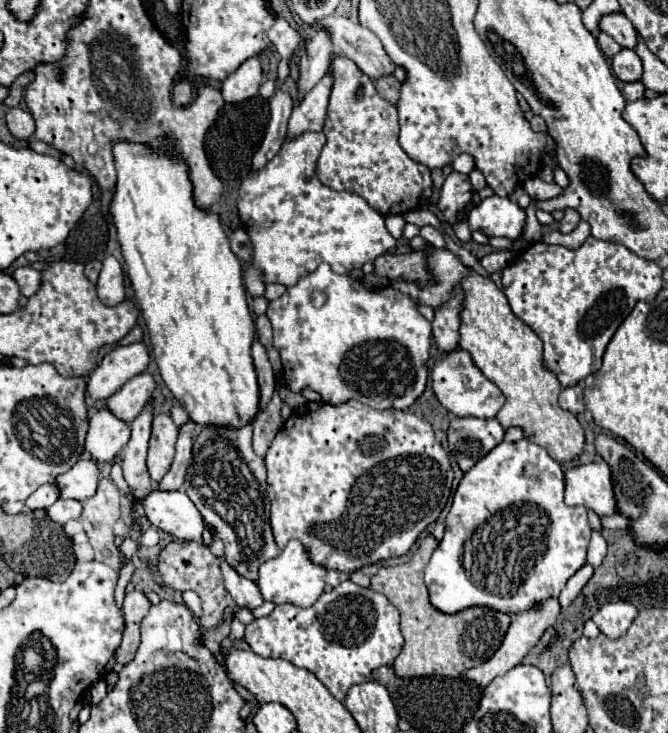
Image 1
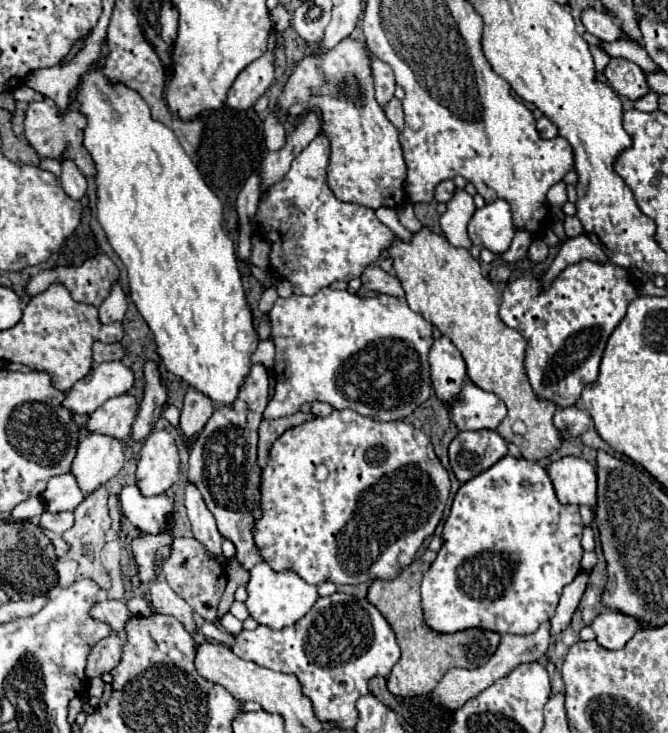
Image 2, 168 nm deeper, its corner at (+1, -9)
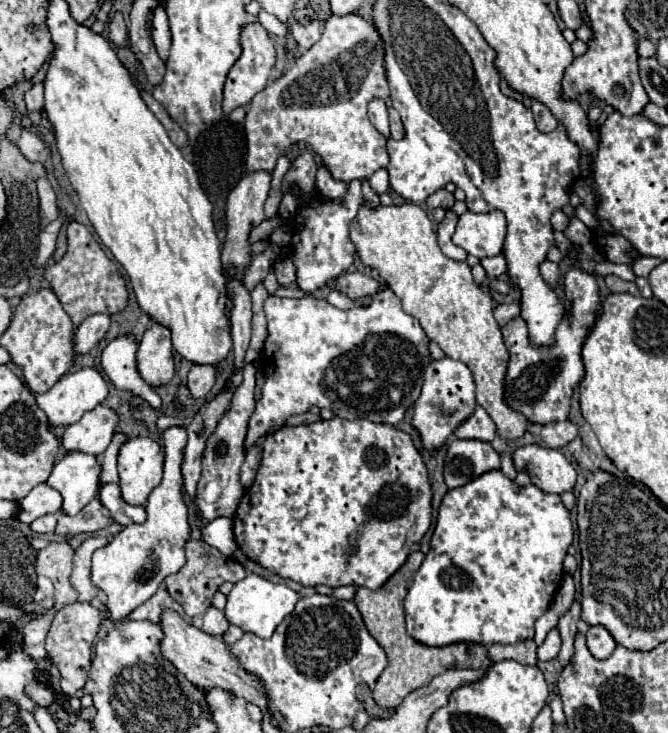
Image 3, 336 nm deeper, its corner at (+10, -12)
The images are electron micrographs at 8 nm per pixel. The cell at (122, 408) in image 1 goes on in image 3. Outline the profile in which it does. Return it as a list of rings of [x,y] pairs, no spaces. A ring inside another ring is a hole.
[[[98,404],[94,410],[86,412],[76,424],[70,424],[64,430],[62,436],[62,446],[66,452],[84,452],[84,454],[94,454],[100,456],[118,424],[118,414],[102,404]]]

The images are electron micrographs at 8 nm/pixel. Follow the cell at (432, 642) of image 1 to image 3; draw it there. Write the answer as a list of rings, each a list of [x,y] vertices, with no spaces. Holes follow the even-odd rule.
[[[420,550],[410,552],[406,564],[394,576],[390,576],[382,588],[378,588],[378,590],[358,588],[356,590],[354,604],[358,606],[368,632],[372,634],[372,638],[382,646],[382,650],[388,656],[388,666],[380,674],[376,688],[374,688],[374,700],[382,708],[396,708],[410,692],[426,686],[434,676],[444,674],[450,668],[476,668],[476,670],[490,668],[488,650],[480,644],[460,642],[460,644],[450,644],[450,646],[442,646],[442,648],[428,648],[424,644],[414,642],[406,634],[404,598],[408,592],[408,578],[414,578],[414,572],[422,564],[422,560],[424,560],[424,552],[420,552]]]

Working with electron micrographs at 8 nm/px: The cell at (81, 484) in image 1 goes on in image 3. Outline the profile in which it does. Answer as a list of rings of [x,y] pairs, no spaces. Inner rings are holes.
[[[38,484],[36,488],[30,490],[28,496],[24,496],[20,502],[20,512],[18,520],[24,524],[32,524],[36,518],[44,514],[58,514],[62,508],[62,496],[48,484]]]

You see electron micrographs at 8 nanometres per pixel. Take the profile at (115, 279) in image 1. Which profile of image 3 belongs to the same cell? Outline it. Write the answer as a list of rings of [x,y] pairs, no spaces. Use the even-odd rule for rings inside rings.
[[[106,314],[88,316],[74,332],[74,352],[88,354],[98,342],[104,340],[108,328],[110,328],[110,316]]]

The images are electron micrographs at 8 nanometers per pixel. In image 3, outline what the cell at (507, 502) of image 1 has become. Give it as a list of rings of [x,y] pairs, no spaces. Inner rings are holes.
[[[500,470],[486,472],[462,488],[454,488],[454,490],[446,492],[446,496],[442,498],[440,508],[438,508],[436,528],[434,528],[432,540],[430,540],[430,552],[426,554],[420,570],[416,572],[412,588],[408,590],[408,596],[404,600],[408,634],[416,642],[426,644],[426,646],[448,646],[448,644],[456,644],[456,642],[476,642],[482,646],[490,646],[490,644],[516,644],[518,640],[534,638],[534,622],[536,622],[536,618],[540,618],[544,614],[544,608],[548,610],[548,606],[554,598],[556,586],[562,578],[562,560],[566,556],[566,548],[572,544],[572,538],[574,538],[572,520],[570,520],[570,514],[564,508],[562,500],[550,500],[550,496],[546,492],[542,492],[540,488],[536,488],[534,484],[518,486],[514,480],[506,478]]]

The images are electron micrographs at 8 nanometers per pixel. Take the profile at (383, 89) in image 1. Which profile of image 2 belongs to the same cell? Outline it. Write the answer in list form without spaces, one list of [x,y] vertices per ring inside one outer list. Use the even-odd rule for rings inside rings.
[[[391,99],[387,105],[385,105],[385,115],[387,119],[401,131],[403,129],[403,109],[401,109],[401,101],[399,99]]]

